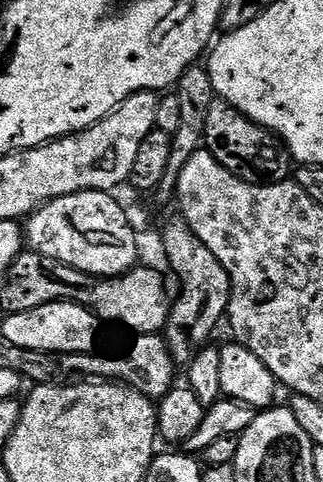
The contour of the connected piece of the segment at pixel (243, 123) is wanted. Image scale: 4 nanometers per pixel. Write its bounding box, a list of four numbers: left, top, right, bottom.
[203,101,294,187]

